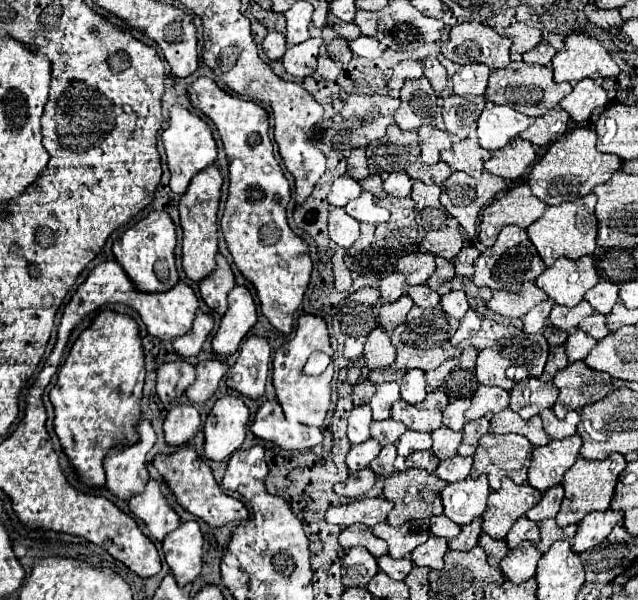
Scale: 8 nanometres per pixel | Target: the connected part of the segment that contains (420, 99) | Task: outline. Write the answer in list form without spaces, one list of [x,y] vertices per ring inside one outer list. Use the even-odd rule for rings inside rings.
[[[428,78],[406,80],[400,90],[400,108],[394,114],[394,122],[404,130],[418,130],[424,124],[436,126],[438,96],[432,90]]]

